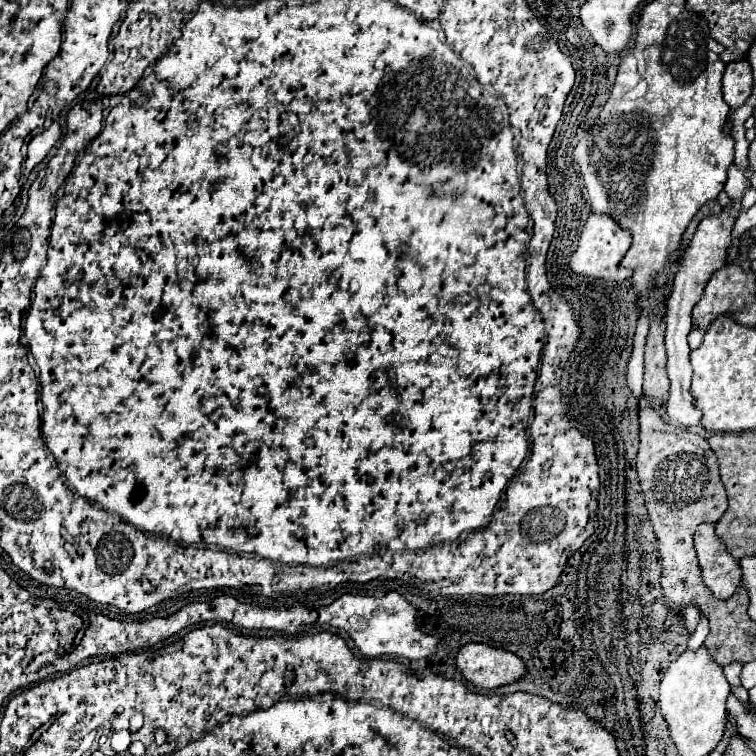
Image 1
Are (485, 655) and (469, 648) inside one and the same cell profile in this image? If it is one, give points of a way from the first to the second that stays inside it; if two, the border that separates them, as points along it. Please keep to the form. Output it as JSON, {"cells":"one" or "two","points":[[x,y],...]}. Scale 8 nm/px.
{"cells":"one","points":[[484,654]]}

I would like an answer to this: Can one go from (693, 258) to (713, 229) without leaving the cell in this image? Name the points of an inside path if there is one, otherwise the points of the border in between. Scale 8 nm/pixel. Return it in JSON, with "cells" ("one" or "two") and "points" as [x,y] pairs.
{"cells":"one","points":[[699,240]]}

